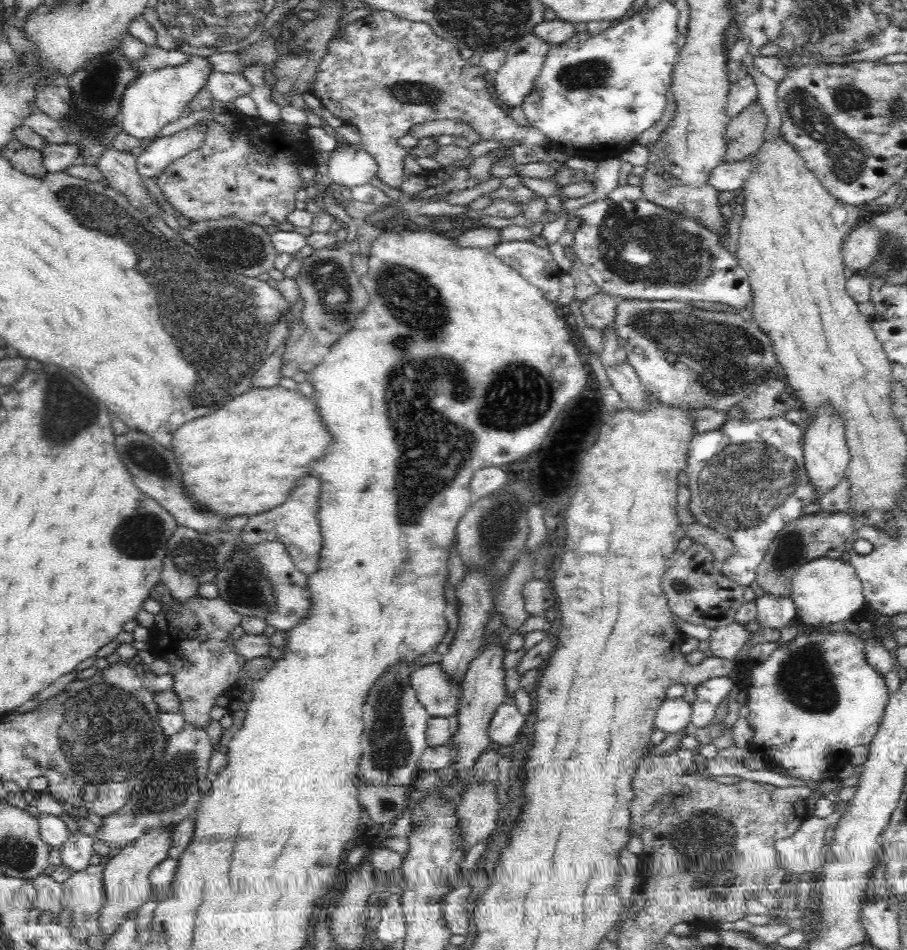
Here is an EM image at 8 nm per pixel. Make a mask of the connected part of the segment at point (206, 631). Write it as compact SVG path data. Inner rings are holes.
M161 580L150 590L148 599L159 602L161 606L149 627L148 651L155 659L164 660L171 667L171 689L180 701L179 713L185 722L206 728L211 722L208 713L216 698L231 689L247 662L235 651L232 639L228 640L236 626L241 625L243 616L234 612L219 596L204 598L197 595L179 602Z

